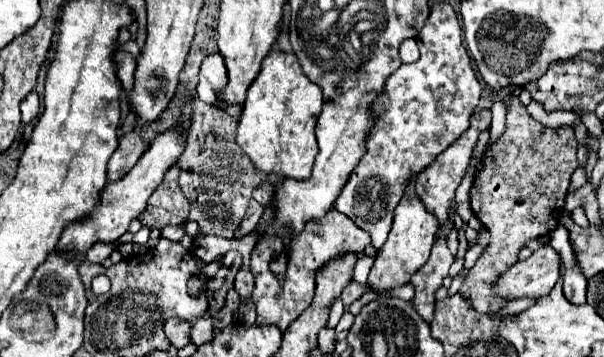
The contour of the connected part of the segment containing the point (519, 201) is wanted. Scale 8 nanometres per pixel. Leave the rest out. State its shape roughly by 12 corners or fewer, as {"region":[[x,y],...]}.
{"region":[[509,100],[471,188],[489,246],[459,290],[495,314],[495,278],[557,228],[577,166],[571,126]]}

